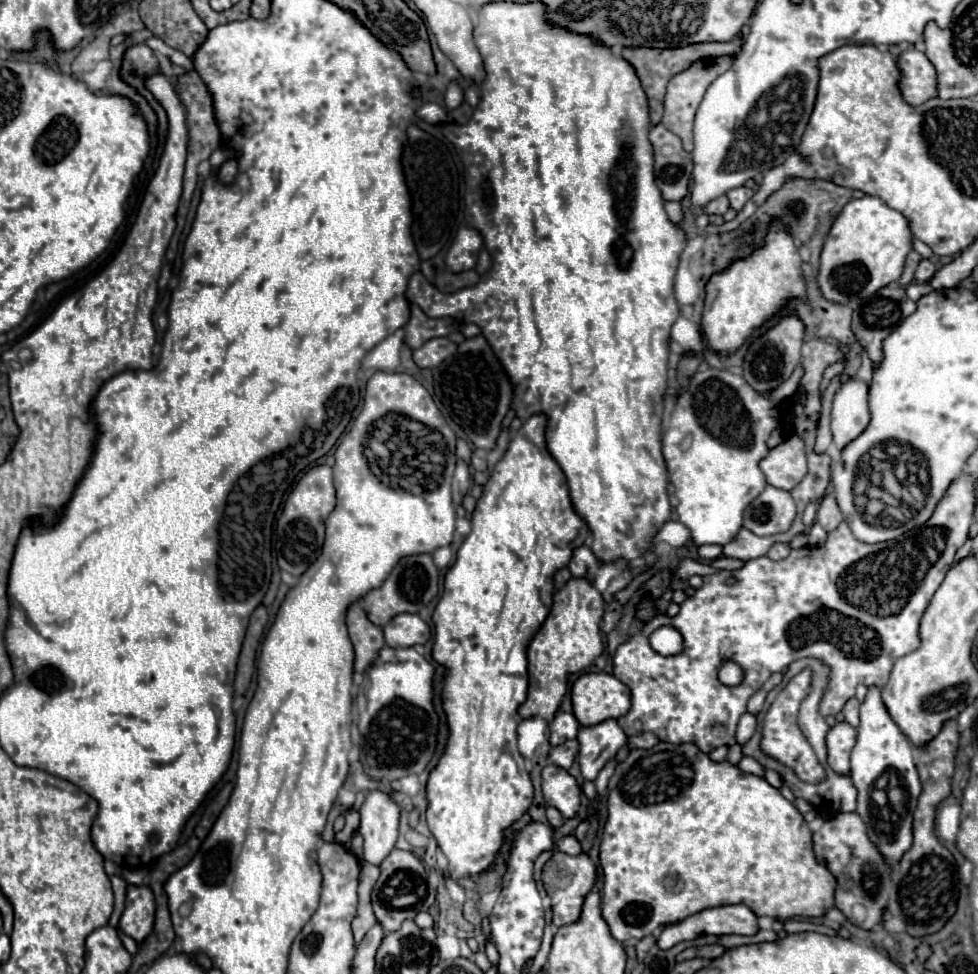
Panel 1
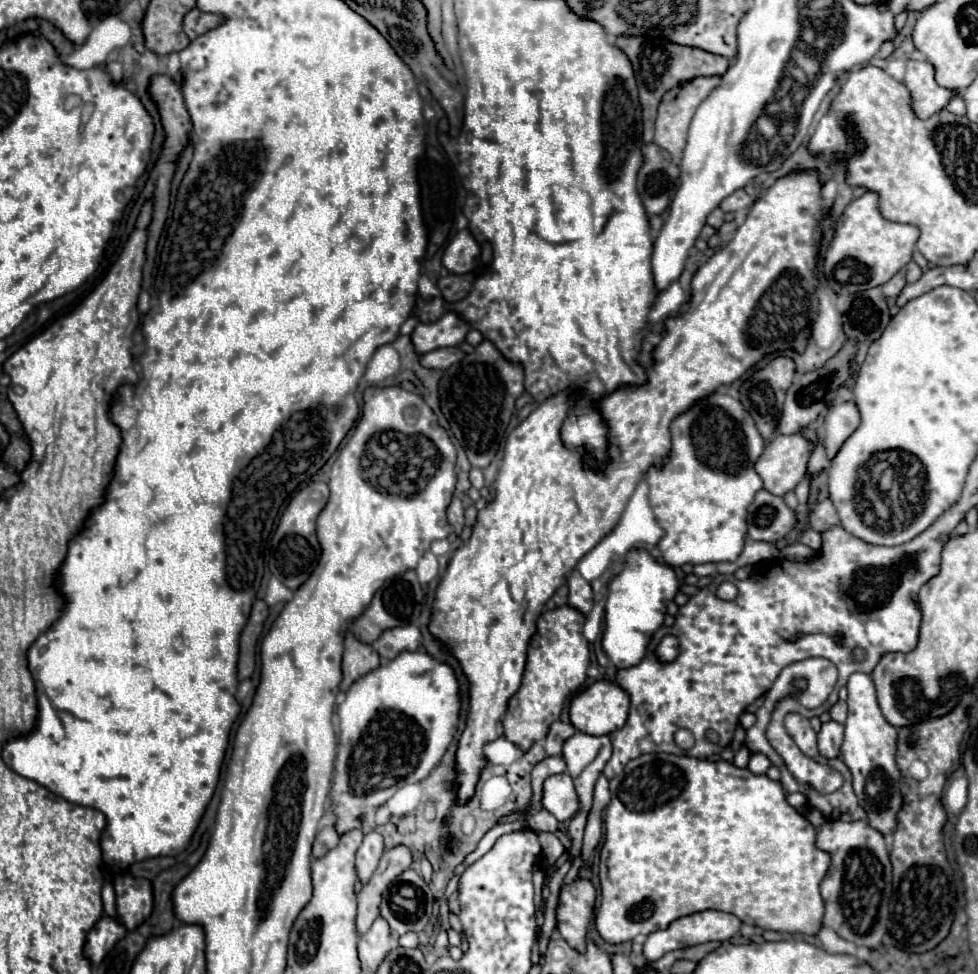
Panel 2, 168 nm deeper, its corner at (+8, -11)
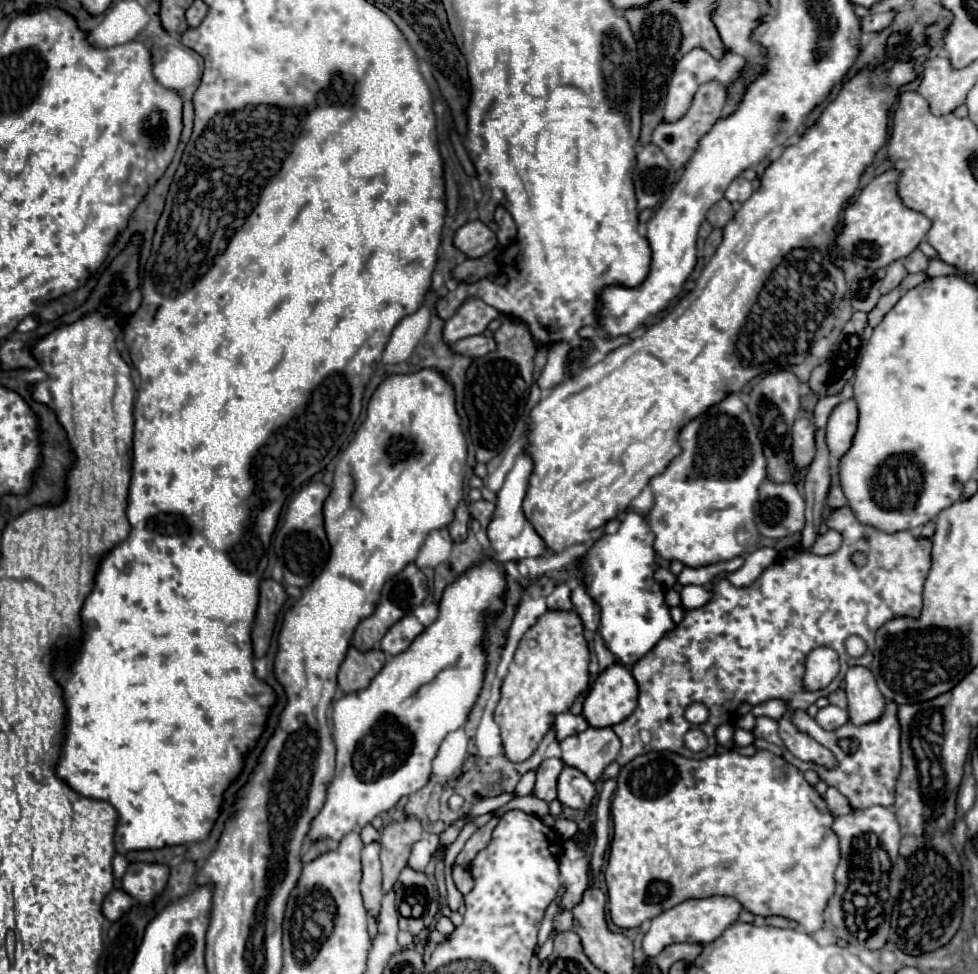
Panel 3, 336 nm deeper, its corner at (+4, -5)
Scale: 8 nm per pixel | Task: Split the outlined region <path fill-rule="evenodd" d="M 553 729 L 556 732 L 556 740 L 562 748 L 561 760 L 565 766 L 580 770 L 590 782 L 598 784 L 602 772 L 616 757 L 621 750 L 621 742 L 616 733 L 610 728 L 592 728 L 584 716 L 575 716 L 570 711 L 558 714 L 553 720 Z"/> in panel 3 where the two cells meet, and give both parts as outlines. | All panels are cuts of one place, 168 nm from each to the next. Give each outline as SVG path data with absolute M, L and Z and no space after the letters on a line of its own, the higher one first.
M570 711L558 714L553 720L553 729L556 732L556 740L562 742L568 736L584 732L589 727L584 716L575 716Z
M588 727L584 732L568 736L559 744L565 766L580 770L595 784L600 782L602 772L616 761L621 750L621 742L612 727Z

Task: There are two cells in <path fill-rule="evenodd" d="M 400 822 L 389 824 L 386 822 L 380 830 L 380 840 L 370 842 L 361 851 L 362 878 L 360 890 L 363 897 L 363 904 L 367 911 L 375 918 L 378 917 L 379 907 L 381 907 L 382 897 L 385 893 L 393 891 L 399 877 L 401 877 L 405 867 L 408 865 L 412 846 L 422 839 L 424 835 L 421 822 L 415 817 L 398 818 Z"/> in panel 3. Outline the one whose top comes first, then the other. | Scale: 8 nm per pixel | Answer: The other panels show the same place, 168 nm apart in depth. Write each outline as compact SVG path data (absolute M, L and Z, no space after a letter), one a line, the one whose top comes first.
M415 817L398 818L400 822L386 822L380 830L382 891L388 893L395 889L399 877L408 865L412 846L424 835L421 822Z
M379 841L370 842L361 851L362 878L360 890L363 897L363 904L367 911L375 918L378 917L381 907L382 891L381 861L379 854L381 847Z

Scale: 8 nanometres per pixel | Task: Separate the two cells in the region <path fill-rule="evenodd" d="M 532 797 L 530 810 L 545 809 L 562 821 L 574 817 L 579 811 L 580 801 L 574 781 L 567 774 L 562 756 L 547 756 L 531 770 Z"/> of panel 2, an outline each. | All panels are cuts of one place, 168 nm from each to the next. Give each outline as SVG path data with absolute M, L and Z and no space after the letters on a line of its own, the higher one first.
M561 755L547 756L544 760L534 765L534 769L531 770L532 797L528 802L528 808L530 808L530 810L543 809L541 801L543 797L544 781L546 781L549 776L561 774L565 771L566 763Z
M567 771L549 776L544 781L541 804L543 809L552 813L559 822L577 814L580 801L574 781Z

